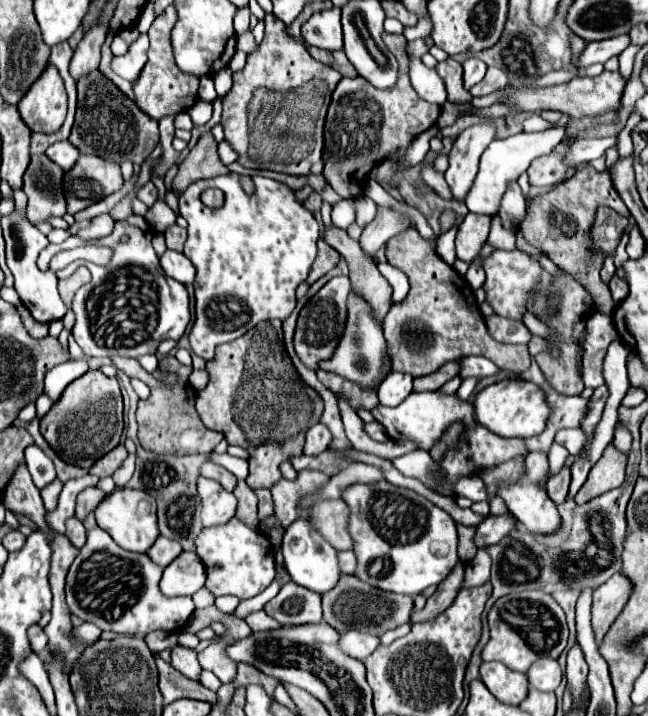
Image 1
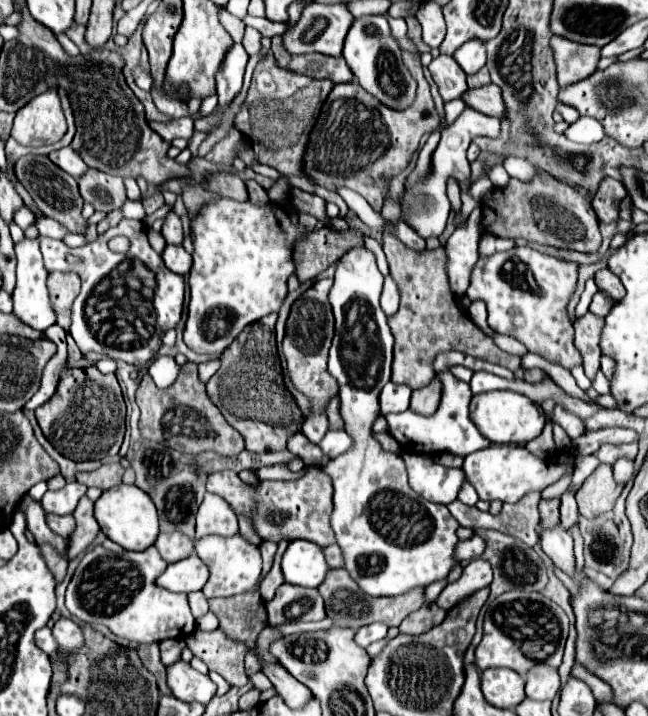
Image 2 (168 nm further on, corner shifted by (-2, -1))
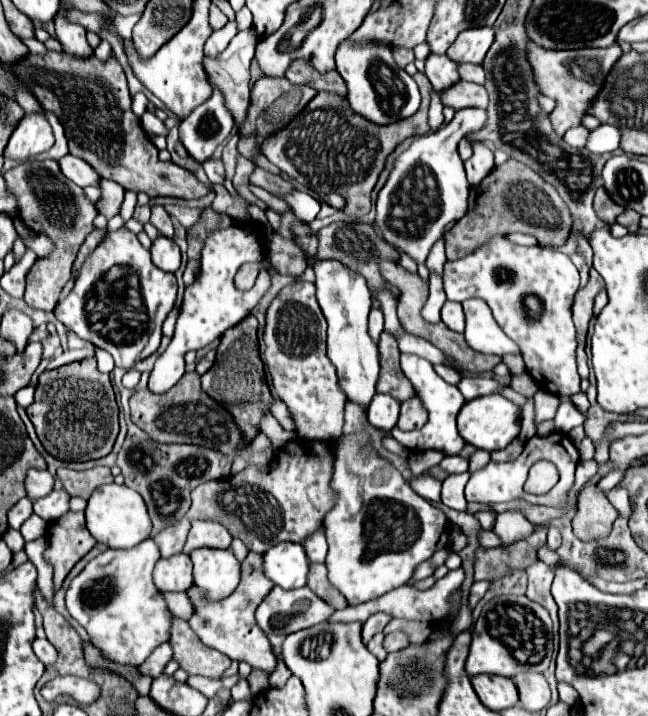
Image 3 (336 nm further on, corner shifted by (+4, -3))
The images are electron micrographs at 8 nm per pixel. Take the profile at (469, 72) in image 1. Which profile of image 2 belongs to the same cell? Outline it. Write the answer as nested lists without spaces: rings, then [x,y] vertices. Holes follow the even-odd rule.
[[[470,39],[466,43],[462,43],[462,47],[456,49],[456,53],[452,55],[458,65],[468,73],[476,73],[480,67],[484,67],[486,63],[486,43],[484,41],[476,41],[476,39]]]

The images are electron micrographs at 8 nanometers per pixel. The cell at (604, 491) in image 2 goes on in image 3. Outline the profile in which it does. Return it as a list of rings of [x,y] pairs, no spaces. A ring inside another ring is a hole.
[[[588,485],[578,495],[578,511],[572,527],[580,539],[598,539],[600,535],[608,535],[616,517],[618,511],[608,503],[598,485]]]

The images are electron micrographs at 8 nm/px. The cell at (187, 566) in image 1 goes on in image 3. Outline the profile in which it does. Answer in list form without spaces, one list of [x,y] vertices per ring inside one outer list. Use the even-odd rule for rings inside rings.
[[[180,553],[168,559],[160,559],[154,567],[154,583],[162,593],[188,591],[194,585],[190,557],[186,553]]]

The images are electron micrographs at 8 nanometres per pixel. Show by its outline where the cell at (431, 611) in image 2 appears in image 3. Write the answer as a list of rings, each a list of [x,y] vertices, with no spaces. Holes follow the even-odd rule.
[[[394,631],[394,633],[386,635],[386,639],[384,639],[386,651],[400,651],[400,649],[404,649],[404,647],[408,647],[408,645],[410,645],[408,635],[402,633],[402,631]]]

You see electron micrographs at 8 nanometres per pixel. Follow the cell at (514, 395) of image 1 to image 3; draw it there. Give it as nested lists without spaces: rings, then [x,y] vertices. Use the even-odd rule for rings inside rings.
[[[498,393],[484,395],[464,403],[458,415],[458,427],[460,427],[460,435],[464,435],[464,439],[468,439],[468,443],[478,449],[486,449],[486,451],[504,449],[520,435],[520,407],[516,407],[512,401],[508,401]]]

